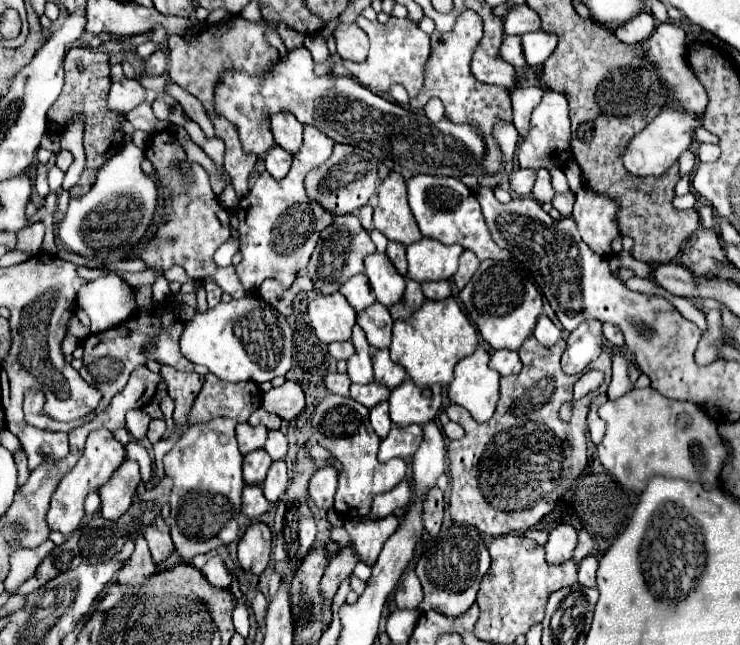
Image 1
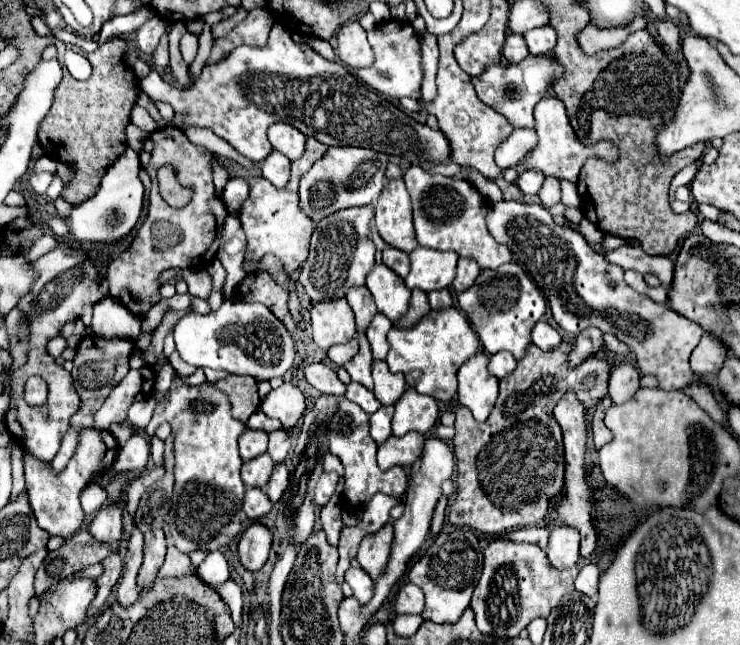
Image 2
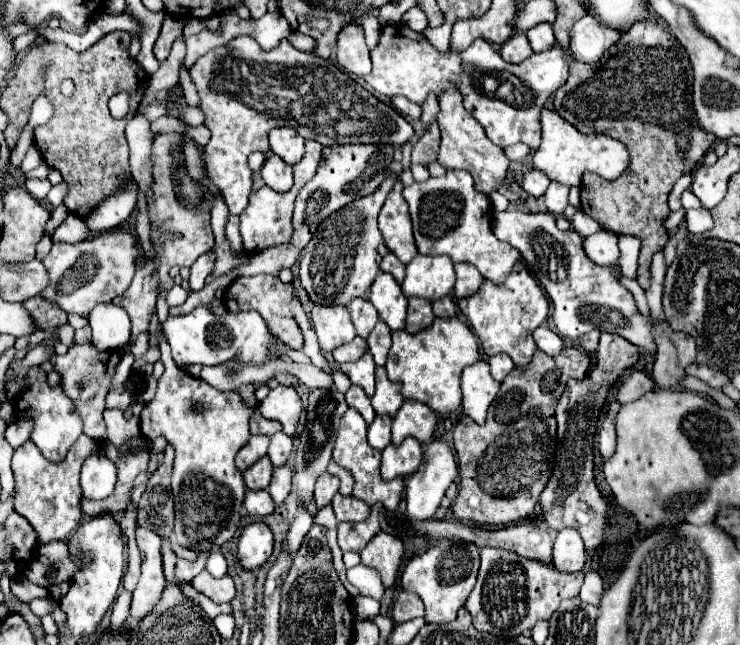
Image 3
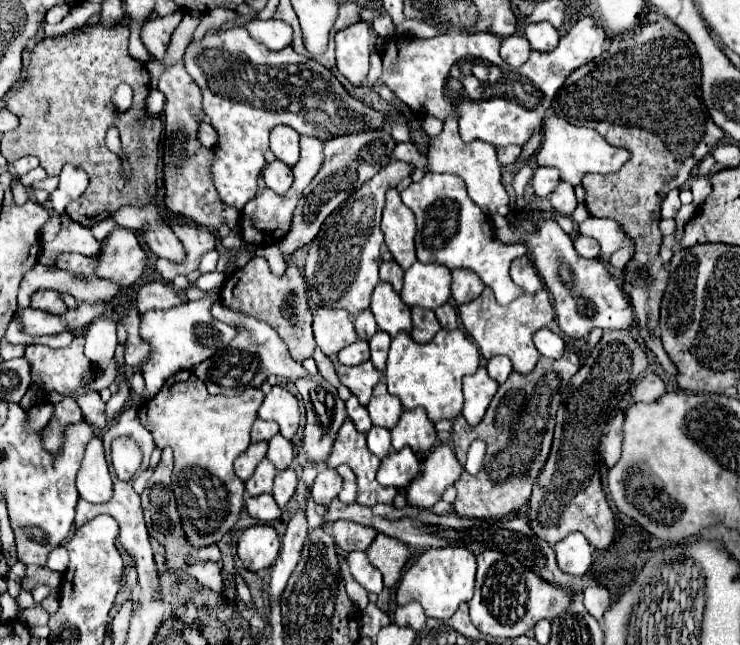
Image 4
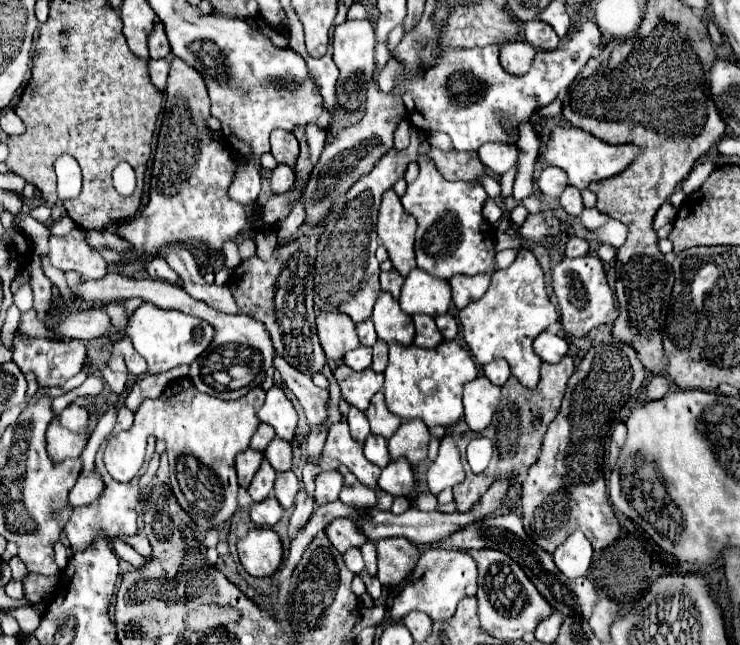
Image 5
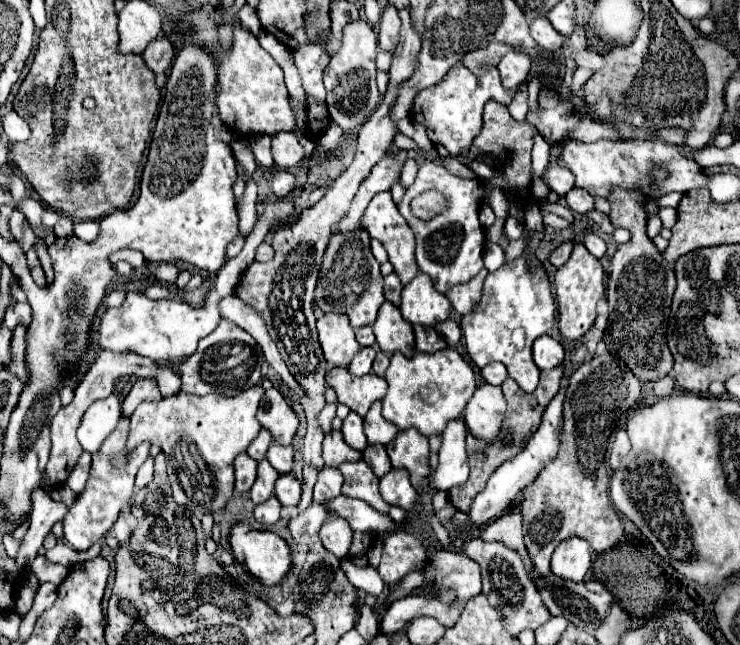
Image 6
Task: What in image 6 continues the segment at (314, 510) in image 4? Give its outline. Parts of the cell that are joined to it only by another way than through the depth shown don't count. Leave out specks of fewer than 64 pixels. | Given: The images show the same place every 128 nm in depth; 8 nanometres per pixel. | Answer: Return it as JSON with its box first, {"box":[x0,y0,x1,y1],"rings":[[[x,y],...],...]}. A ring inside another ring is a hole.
{"box":[236,6,420,470],"rings":[[[408,6],[400,12],[400,18],[402,18],[402,30],[400,30],[400,42],[394,50],[394,58],[392,58],[392,66],[390,66],[388,92],[386,92],[382,104],[372,112],[372,116],[358,130],[358,148],[356,148],[354,162],[340,174],[340,178],[334,180],[332,188],[324,194],[324,198],[320,202],[316,202],[312,208],[308,208],[300,214],[298,222],[284,226],[282,230],[278,230],[274,234],[274,238],[272,238],[272,246],[276,252],[274,258],[266,264],[252,262],[244,270],[244,274],[240,276],[240,284],[236,288],[236,296],[240,300],[244,300],[246,304],[250,304],[256,312],[260,312],[262,320],[268,326],[268,334],[276,342],[286,366],[290,368],[292,376],[296,376],[296,380],[304,388],[306,396],[302,400],[302,406],[304,406],[304,412],[308,418],[308,432],[304,436],[304,462],[314,466],[316,470],[324,468],[324,460],[322,460],[324,434],[318,426],[316,416],[324,406],[324,388],[326,388],[324,376],[326,376],[328,364],[326,364],[326,360],[322,356],[322,348],[318,344],[316,318],[314,318],[314,310],[312,310],[314,286],[318,280],[322,254],[324,254],[326,244],[332,234],[332,226],[336,226],[338,220],[348,212],[350,202],[352,202],[360,182],[370,174],[372,166],[380,158],[384,158],[384,154],[392,146],[392,140],[396,134],[396,124],[390,120],[388,112],[390,112],[392,100],[396,100],[398,84],[402,84],[404,80],[408,80],[412,76],[414,60],[420,52],[420,34],[416,32],[416,28],[412,28],[412,18],[410,18]]]}

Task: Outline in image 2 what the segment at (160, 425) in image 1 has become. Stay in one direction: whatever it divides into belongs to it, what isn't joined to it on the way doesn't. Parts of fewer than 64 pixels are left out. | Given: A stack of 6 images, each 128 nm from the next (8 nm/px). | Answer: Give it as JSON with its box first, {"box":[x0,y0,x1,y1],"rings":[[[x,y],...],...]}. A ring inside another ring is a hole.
{"box":[145,380,246,554],"rings":[[[174,380],[165,400],[158,403],[145,428],[153,437],[157,428],[168,422],[176,436],[174,440],[174,494],[172,508],[168,512],[168,524],[174,546],[190,554],[194,550],[212,552],[228,546],[240,532],[238,512],[242,510],[242,498],[246,486],[240,478],[242,458],[238,452],[238,434],[246,430],[230,416],[228,398],[214,390],[208,382],[202,386],[188,386]]]}

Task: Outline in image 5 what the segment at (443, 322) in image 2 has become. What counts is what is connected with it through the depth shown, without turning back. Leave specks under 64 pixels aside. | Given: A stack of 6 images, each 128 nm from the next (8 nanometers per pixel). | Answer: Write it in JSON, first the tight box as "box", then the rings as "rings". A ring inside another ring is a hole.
{"box":[384,340,478,428],"rings":[[[444,340],[436,348],[416,348],[390,344],[390,362],[384,372],[384,396],[388,408],[398,414],[404,420],[420,418],[426,422],[428,428],[442,424],[442,426],[454,426],[462,418],[462,386],[468,380],[474,380],[478,376],[476,362],[472,354],[460,346],[456,340]],[[422,380],[428,380],[430,388],[422,388]]]}

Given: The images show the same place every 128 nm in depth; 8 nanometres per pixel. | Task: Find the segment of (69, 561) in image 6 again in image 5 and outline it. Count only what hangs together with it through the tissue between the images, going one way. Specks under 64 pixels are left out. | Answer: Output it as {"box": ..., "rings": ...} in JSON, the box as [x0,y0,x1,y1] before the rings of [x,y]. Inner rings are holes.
{"box":[122,534,151,557],"rings":[[[137,534],[136,536],[128,537],[122,536],[123,540],[128,543],[133,549],[143,557],[148,557],[151,554],[151,545],[144,534]]]}

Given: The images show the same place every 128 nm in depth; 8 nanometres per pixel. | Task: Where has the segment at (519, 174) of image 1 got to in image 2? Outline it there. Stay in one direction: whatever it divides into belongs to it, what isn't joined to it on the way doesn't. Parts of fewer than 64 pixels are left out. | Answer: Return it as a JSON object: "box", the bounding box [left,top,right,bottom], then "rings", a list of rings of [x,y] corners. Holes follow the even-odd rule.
{"box":[516,170,544,196],"rings":[[[524,170],[524,172],[518,176],[516,186],[522,190],[522,194],[534,196],[534,194],[538,194],[542,182],[544,182],[544,174],[534,172],[534,170]]]}

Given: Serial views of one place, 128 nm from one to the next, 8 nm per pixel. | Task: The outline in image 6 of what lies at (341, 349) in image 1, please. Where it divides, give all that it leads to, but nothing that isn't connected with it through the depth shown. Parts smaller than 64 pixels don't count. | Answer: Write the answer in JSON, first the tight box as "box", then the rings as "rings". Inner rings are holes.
{"box":[348,348,374,376],"rings":[[[360,348],[360,352],[354,356],[348,370],[354,376],[364,376],[364,374],[372,372],[372,362],[374,362],[374,348]]]}

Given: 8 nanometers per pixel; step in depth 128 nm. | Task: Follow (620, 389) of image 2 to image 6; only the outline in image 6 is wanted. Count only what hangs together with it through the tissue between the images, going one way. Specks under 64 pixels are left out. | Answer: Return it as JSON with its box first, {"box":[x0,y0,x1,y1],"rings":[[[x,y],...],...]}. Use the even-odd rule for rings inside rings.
{"box":[654,376,674,396],"rings":[[[664,376],[658,382],[654,382],[654,394],[656,396],[668,396],[674,392],[674,378],[672,376]]]}

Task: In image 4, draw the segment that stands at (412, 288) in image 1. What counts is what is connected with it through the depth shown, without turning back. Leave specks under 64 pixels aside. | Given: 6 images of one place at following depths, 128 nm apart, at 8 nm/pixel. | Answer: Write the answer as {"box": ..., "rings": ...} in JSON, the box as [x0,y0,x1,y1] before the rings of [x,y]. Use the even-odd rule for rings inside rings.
{"box":[410,308,440,342],"rings":[[[412,308],[412,332],[410,336],[416,342],[428,342],[434,338],[434,334],[440,330],[440,322],[436,320],[434,312],[428,308]]]}

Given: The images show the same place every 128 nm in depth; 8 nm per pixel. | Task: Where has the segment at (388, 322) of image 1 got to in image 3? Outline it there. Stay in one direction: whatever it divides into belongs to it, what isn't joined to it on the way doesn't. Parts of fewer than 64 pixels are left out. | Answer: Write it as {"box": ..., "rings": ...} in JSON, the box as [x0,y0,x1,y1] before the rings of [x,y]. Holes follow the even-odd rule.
{"box":[368,320,390,366],"rings":[[[380,320],[368,336],[368,348],[378,366],[386,364],[386,356],[390,350],[390,328]]]}

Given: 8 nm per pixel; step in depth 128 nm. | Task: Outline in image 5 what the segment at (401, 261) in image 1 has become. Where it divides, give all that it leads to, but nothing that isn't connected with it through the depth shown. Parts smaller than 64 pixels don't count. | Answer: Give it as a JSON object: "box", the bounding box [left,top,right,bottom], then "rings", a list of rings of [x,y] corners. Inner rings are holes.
{"box":[380,268,404,298],"rings":[[[392,268],[388,272],[380,272],[380,284],[382,284],[384,292],[390,292],[394,298],[398,298],[400,296],[400,288],[404,284],[404,278]]]}

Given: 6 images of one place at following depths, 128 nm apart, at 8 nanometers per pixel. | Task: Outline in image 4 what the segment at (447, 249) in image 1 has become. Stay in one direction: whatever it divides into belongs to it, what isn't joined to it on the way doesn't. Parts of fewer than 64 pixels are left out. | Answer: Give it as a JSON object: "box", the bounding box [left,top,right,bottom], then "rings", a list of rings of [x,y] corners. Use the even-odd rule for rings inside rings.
{"box":[400,262,452,310],"rings":[[[414,262],[404,274],[404,288],[400,292],[404,304],[436,310],[450,298],[452,272],[440,264]]]}

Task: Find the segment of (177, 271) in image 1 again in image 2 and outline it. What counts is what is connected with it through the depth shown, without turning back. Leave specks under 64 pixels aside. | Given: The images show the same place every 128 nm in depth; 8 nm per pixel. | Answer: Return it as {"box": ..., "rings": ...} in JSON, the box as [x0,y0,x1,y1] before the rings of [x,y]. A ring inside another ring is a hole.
{"box":[181,269,212,299],"rings":[[[185,269],[182,272],[181,278],[188,286],[188,292],[192,296],[201,299],[208,299],[208,294],[212,290],[212,278],[206,269]]]}

